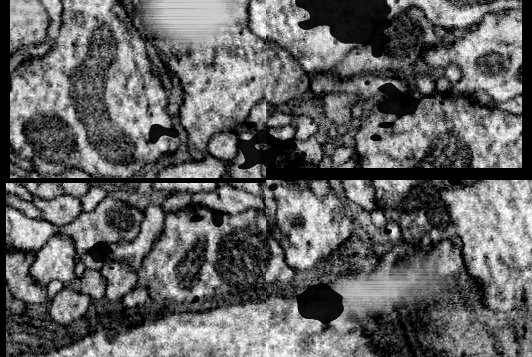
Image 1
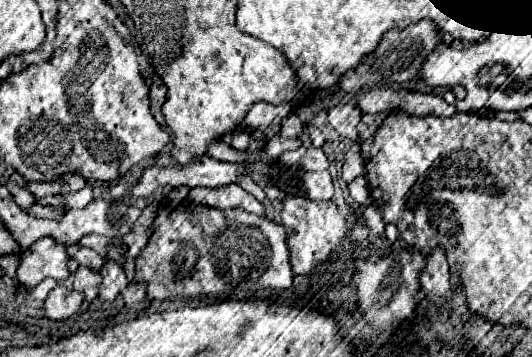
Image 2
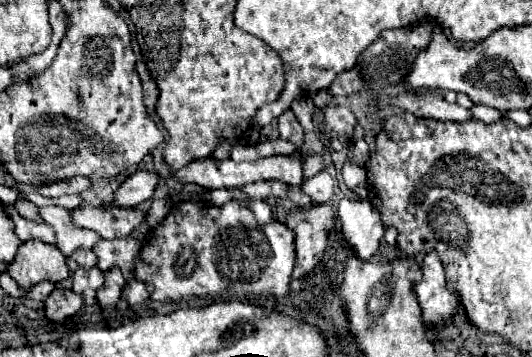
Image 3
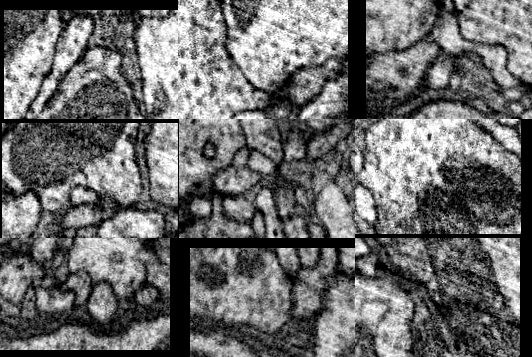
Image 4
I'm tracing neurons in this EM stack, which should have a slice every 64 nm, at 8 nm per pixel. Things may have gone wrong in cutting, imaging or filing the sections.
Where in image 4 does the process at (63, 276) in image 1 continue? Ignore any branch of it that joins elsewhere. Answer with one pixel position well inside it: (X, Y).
(16, 275)

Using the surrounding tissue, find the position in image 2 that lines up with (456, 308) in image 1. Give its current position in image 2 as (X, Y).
(456, 307)

